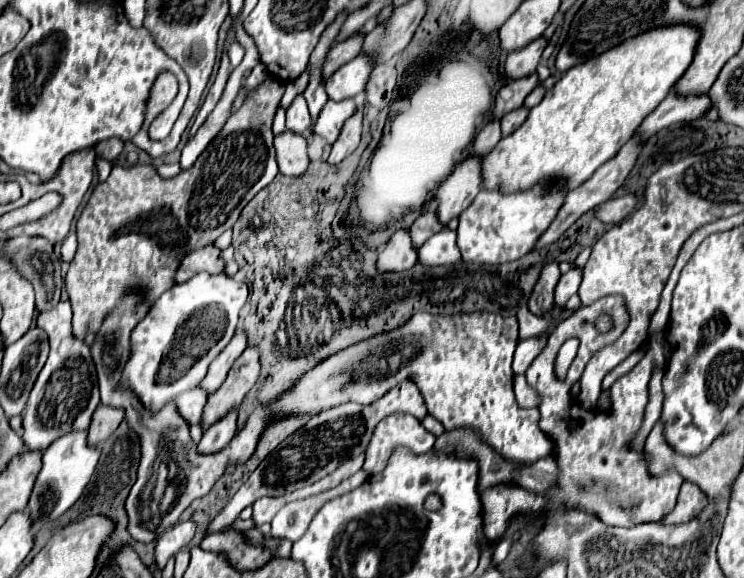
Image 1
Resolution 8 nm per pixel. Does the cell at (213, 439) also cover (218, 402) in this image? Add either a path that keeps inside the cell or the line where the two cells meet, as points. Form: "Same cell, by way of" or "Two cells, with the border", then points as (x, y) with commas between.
Two cells, with the border (203, 433), (206, 432), (206, 430), (209, 430), (210, 426), (218, 422), (219, 419), (222, 419), (224, 416), (227, 416), (232, 410), (237, 410)

